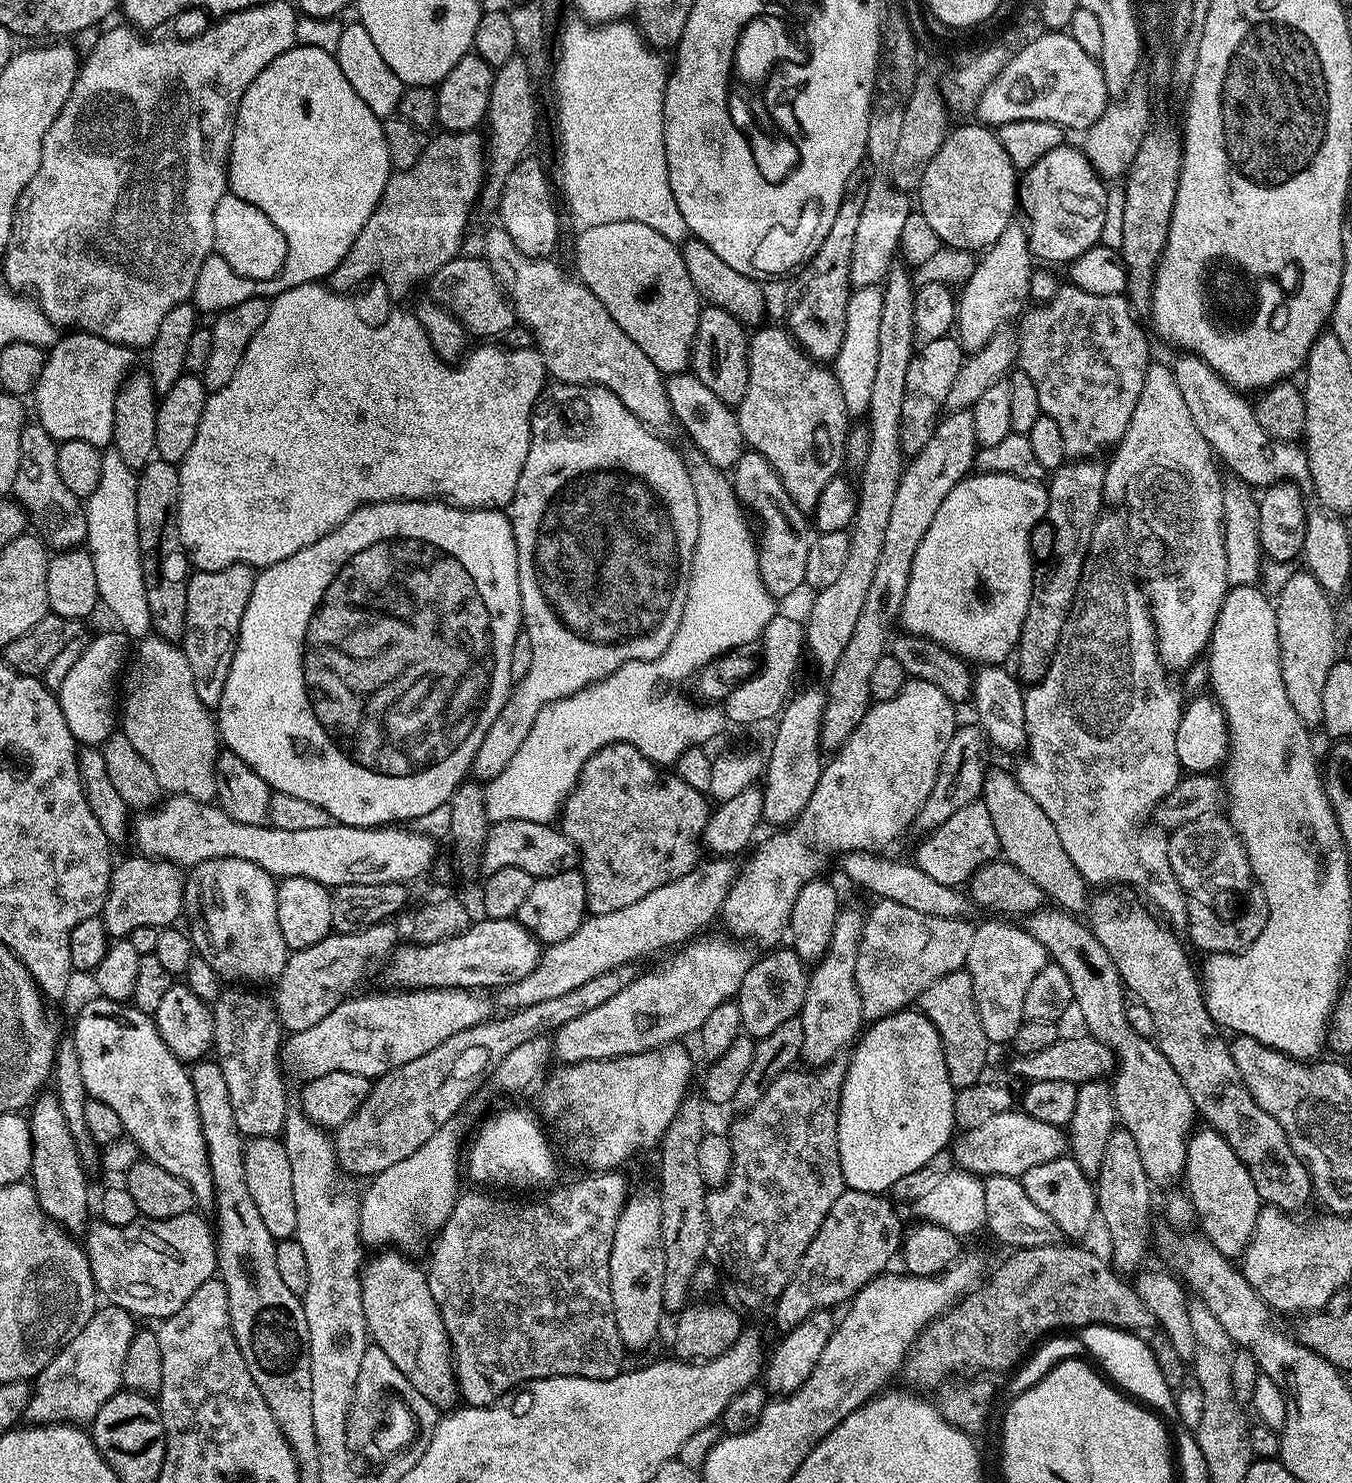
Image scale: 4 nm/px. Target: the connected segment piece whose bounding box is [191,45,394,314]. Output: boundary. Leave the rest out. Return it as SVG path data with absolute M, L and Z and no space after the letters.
M299 45L286 50L286 54L278 54L278 58L274 58L274 62L270 62L270 66L266 66L266 70L262 70L262 74L258 74L258 78L254 78L254 82L250 82L246 94L242 94L242 102L236 111L232 149L228 155L228 186L232 194L248 203L252 203L274 222L274 225L282 232L288 243L288 257L280 275L272 280L252 281L250 278L244 278L242 275L236 274L230 268L229 263L224 261L220 255L213 254L208 256L206 262L202 264L202 270L198 272L198 282L194 286L191 295L191 299L197 309L201 313L212 312L211 314L219 314L238 306L238 302L246 302L255 296L271 298L277 296L280 292L284 292L287 288L293 288L299 284L320 282L325 278L331 277L332 271L350 254L354 242L362 234L362 228L366 226L366 222L380 204L382 194L386 190L388 180L392 175L394 175L394 169L390 158L390 150L386 146L386 134L384 133L382 120L354 92L354 88L346 80L346 76L342 72L342 67L339 66L335 55L326 50L318 49L316 46L308 45Z

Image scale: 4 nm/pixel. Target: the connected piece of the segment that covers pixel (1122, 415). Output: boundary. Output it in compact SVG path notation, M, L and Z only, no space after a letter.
M1062 286L1058 294L1045 304L1036 304L1031 310L1023 313L1019 321L1018 339L1016 341L1016 358L1019 371L1024 372L1034 381L1034 387L1038 390L1038 402L1041 413L1054 418L1054 423L1060 427L1062 443L1066 446L1066 454L1072 460L1087 460L1099 457L1099 452L1107 453L1113 446L1119 444L1130 426L1130 418L1134 418L1134 406L1138 406L1138 398L1142 394L1142 386L1146 382L1146 374L1150 357L1148 357L1148 336L1140 329L1137 313L1133 312L1131 304L1128 303L1127 295L1117 294L1114 296L1103 296L1102 294L1086 294L1086 290L1075 286Z

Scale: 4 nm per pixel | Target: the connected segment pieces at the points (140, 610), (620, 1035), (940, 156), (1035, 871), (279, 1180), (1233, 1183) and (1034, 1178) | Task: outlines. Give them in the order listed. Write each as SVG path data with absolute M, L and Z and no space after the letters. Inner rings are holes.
M114 450L105 451L102 455L102 478L98 482L98 490L83 501L86 514L86 530L88 539L86 550L92 555L94 574L98 577L98 594L100 604L108 607L108 612L117 620L119 631L129 638L143 638L152 632L150 605L146 602L146 586L142 578L142 558L138 542L138 502L136 501L137 473Z
M728 934L708 935L701 935L685 943L665 968L656 968L645 976L644 973L637 975L628 988L618 990L618 994L614 994L614 998L609 998L603 1006L586 1010L586 1014L578 1014L578 1018L570 1018L570 1022L557 1028L550 1040L552 1056L564 1064L577 1064L587 1060L615 1060L618 1056L642 1054L683 1041L683 1036L688 1036L691 1032L692 1035L699 1033L702 1022L706 1022L707 1016L713 1010L728 1000L739 997L742 978L746 978L746 970L750 970L754 962L751 943Z
M975 123L953 127L945 136L938 154L930 158L930 166L926 166L926 174L922 174L918 189L918 210L926 222L930 222L934 234L938 234L941 245L980 254L1002 238L1002 230L1013 223L1015 216L1012 215L1018 212L1018 169L1010 162L1010 154L1002 150L1002 142L998 142L995 131L983 123Z
M989 771L984 777L982 803L990 810L990 819L994 821L994 834L998 834L1000 852L1003 859L1013 864L1034 886L1044 891L1045 897L1055 907L1069 913L1087 913L1090 908L1090 885L1083 874L1070 862L1070 854L1062 846L1062 838L1058 838L1058 830L1054 830L1054 822L1046 818L1046 810L1022 790L1015 775L1009 772Z
M274 1136L251 1137L244 1145L244 1165L246 1166L246 1186L254 1197L254 1207L258 1209L266 1230L270 1230L270 1234L277 1241L293 1239L298 1226L298 1213L294 1211L294 1177L290 1174L290 1158L284 1149L283 1139Z
M1200 1126L1188 1138L1186 1162L1182 1173L1183 1183L1188 1183L1187 1195L1192 1197L1199 1231L1219 1252L1229 1258L1243 1257L1246 1246L1254 1234L1262 1201L1254 1190L1250 1170L1234 1154L1230 1142L1212 1127Z
M1065 1154L1050 1162L1042 1162L1042 1166L1033 1166L1026 1174L1019 1177L1026 1195L1038 1210L1042 1210L1057 1226L1057 1230L1065 1237L1083 1238L1097 1219L1096 1190L1093 1181L1084 1175L1071 1155Z

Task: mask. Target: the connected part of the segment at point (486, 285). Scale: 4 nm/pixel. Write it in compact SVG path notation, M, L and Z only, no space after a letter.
M461 254L454 257L450 262L446 262L446 266L442 266L442 270L432 275L431 283L452 284L452 301L450 301L452 313L460 319L464 329L473 337L500 338L511 328L517 327L516 309L513 308L503 284L487 260L476 256Z

